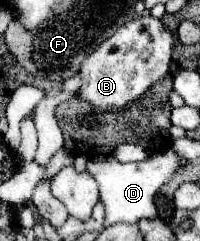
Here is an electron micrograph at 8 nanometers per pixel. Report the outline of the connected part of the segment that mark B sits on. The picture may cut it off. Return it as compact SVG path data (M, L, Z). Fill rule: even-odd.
M155 17L133 19L125 29L117 29L107 41L99 45L81 65L83 85L79 97L101 109L121 109L139 99L153 83L169 73L173 53L173 35Z

